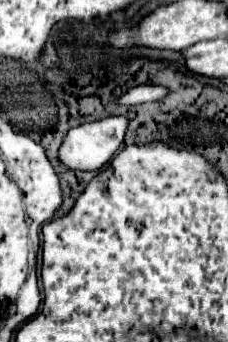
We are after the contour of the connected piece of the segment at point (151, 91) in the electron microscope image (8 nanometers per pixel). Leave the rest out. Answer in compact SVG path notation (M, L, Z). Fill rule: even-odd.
M137 85L137 87L131 87L125 95L121 95L115 103L131 107L131 105L141 105L141 103L161 101L167 95L169 95L169 89L163 85Z

